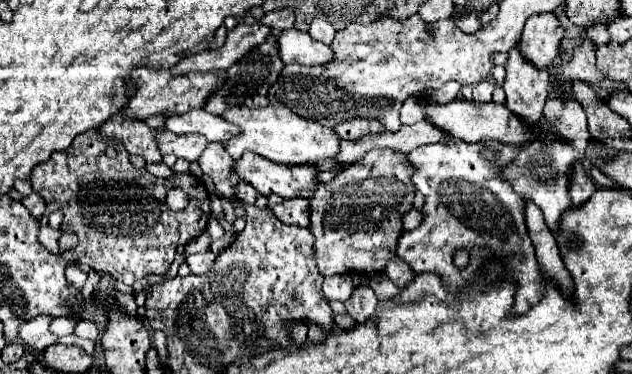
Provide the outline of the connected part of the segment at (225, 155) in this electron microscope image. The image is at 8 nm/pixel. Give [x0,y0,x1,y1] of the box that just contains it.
[199,144,239,204]

